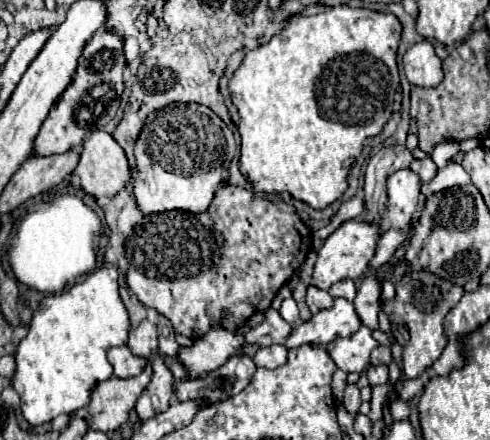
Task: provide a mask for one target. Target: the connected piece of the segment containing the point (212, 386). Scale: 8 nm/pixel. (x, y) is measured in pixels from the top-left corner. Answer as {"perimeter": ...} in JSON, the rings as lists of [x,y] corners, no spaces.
{"perimeter":[[[236,354],[222,368],[218,368],[216,372],[210,372],[206,378],[188,380],[188,382],[178,380],[176,396],[178,396],[178,400],[208,396],[208,402],[214,404],[214,402],[226,400],[226,398],[242,392],[248,386],[254,370],[256,370],[256,366],[252,364],[250,356]]]}

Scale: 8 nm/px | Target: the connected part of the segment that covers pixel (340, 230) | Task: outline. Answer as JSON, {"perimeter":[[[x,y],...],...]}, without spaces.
{"perimeter":[[[360,218],[348,220],[340,224],[324,242],[322,250],[318,250],[318,260],[312,274],[312,284],[320,290],[328,290],[332,284],[340,280],[356,280],[362,276],[362,272],[368,268],[370,260],[374,258],[374,252],[378,248],[378,240],[382,236],[380,222],[366,222]]]}

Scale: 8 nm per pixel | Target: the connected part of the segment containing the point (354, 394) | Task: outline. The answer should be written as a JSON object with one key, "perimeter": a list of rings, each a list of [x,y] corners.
{"perimeter":[[[354,384],[354,386],[346,386],[342,404],[344,404],[344,408],[346,408],[346,412],[348,412],[350,416],[356,416],[356,414],[358,414],[360,402],[362,402],[362,400],[360,400],[360,390],[358,390],[358,386],[356,386],[356,384]]]}

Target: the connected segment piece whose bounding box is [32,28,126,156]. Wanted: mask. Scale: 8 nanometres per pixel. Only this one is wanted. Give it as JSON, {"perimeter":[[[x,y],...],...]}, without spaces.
{"perimeter":[[[100,28],[100,32],[96,32],[96,36],[92,36],[92,40],[84,46],[70,86],[56,100],[46,120],[42,122],[40,132],[34,140],[32,156],[66,154],[74,146],[80,146],[88,132],[106,126],[116,116],[118,110],[120,94],[124,90],[124,80],[122,80],[124,66],[126,58],[122,50],[122,40],[112,32]]]}

